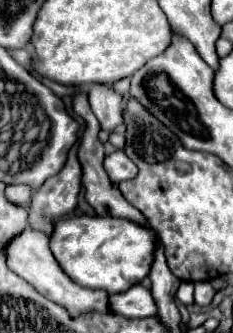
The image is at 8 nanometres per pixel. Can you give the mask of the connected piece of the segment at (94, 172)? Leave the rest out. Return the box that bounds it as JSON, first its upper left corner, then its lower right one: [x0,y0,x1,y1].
[73,89,147,225]

